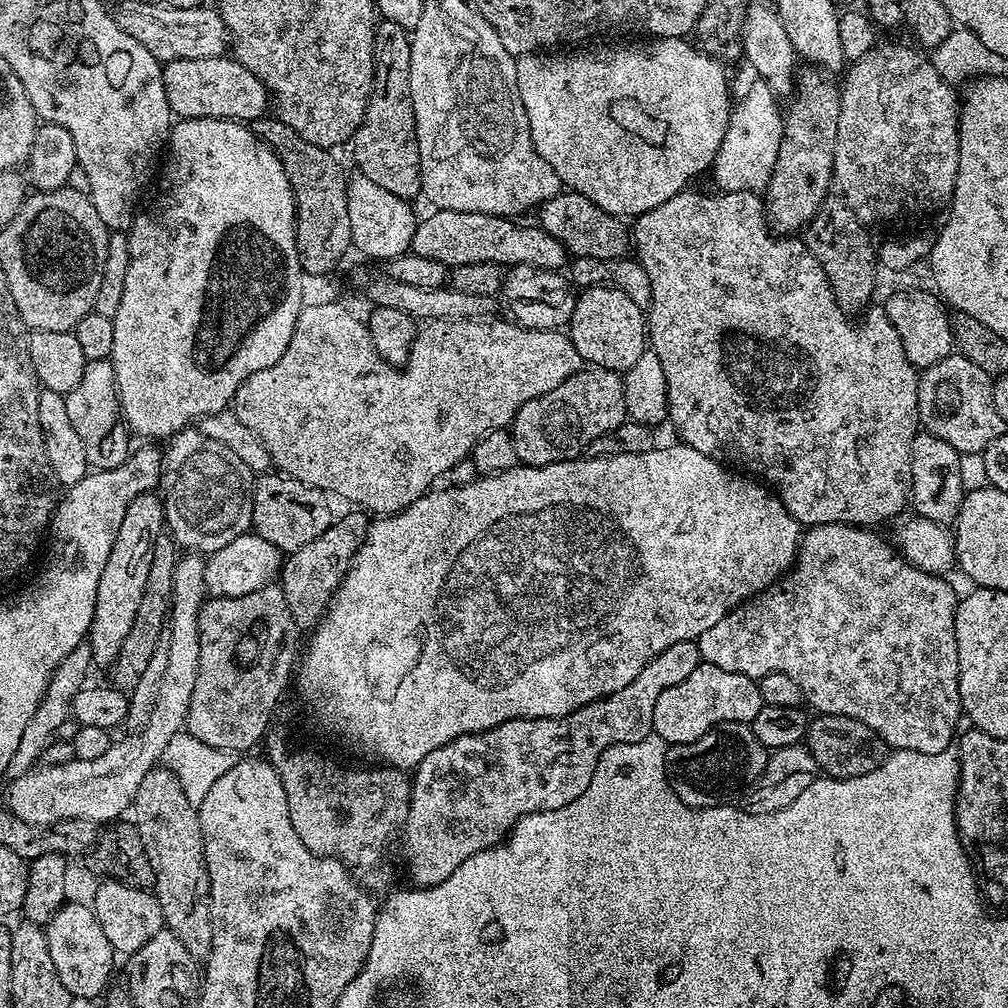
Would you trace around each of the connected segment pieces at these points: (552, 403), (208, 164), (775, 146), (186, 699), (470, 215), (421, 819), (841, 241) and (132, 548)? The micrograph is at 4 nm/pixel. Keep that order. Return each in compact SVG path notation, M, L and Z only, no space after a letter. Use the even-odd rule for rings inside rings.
M585 367L570 378L566 378L562 386L554 386L550 394L542 394L518 409L510 425L516 459L521 465L529 468L546 466L559 460L575 460L578 454L583 453L580 452L583 448L585 451L592 441L600 436L607 436L609 432L622 426L622 422L627 419L626 394L621 373L611 372L609 368Z
M184 118L173 123L172 131L168 134L166 155L163 157L164 173L160 176L160 189L145 212L140 210L133 215L132 227L127 229L130 266L126 270L122 302L112 317L114 350L110 359L114 366L116 392L120 396L120 411L133 433L171 438L193 422L199 421L201 416L222 411L235 401L238 386L242 386L250 374L258 374L258 370L266 370L266 366L274 366L274 362L286 354L286 346L290 346L298 314L306 303L306 276L301 269L300 255L296 249L296 195L292 193L288 175L275 147L271 143L263 144L248 128L251 127L247 123L218 118Z
M765 80L753 81L728 113L726 132L710 169L710 176L716 179L715 187L722 192L763 193L774 170L780 143L784 141L784 116L776 106L777 97Z
M184 554L177 559L174 566L172 582L172 595L166 621L166 670L162 677L162 687L158 690L158 706L150 714L146 726L135 734L125 735L125 740L117 739L102 754L102 758L90 758L89 760L71 759L63 762L52 762L43 768L37 766L22 778L11 781L8 788L8 801L6 807L9 812L22 822L30 823L36 828L49 828L52 824L66 819L90 819L97 822L116 822L120 816L129 811L132 799L138 794L138 786L142 786L142 778L151 768L157 767L164 759L164 751L174 738L176 732L185 727L190 710L190 697L194 694L194 678L198 678L198 614L200 607L206 599L204 586L204 561L205 557L200 554Z
M432 210L429 211L429 216L417 223L414 230L414 238L412 239L412 246L410 251L416 256L422 258L434 258L434 262L442 262L449 269L457 268L458 266L466 266L467 264L498 264L501 266L515 266L518 264L525 264L526 266L534 266L535 268L541 268L547 272L560 272L563 269L564 256L566 257L566 249L562 242L558 242L558 238L554 238L544 228L539 226L533 226L531 228L528 224L520 224L524 222L517 222L515 219L506 216L491 216L490 214L478 214L477 212L455 212L454 210Z
M697 641L674 642L674 646L666 646L662 654L654 656L630 686L622 686L622 690L614 690L614 694L598 698L568 716L502 722L485 732L471 732L454 738L446 746L438 746L438 750L430 750L411 773L408 817L402 825L404 860L408 863L411 883L417 888L429 888L444 882L466 858L499 844L526 814L558 810L574 802L590 786L594 766L598 766L598 758L610 746L640 744L642 738L653 735L654 702L658 702L658 694L670 690L670 686L678 686L700 663Z
M829 194L802 234L804 244L822 266L835 300L847 312L865 309L874 292L878 254L866 228L842 196Z
M152 490L137 494L126 506L126 514L122 514L122 526L118 526L110 558L106 558L106 566L102 566L102 578L98 578L94 618L86 637L86 643L92 649L93 665L110 666L115 662L122 642L126 642L126 634L130 634L130 626L134 626L142 594L146 594L154 542L163 524L164 501Z

